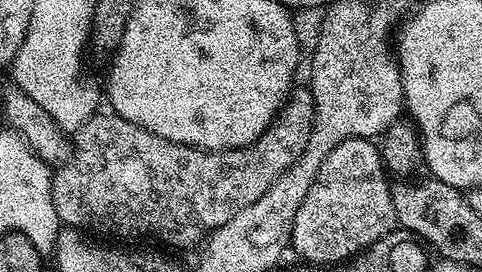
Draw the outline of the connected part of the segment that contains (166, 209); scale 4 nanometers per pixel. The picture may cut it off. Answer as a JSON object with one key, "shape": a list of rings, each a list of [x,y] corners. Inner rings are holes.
{"shape":[[[296,88],[289,93],[284,105],[278,111],[278,116],[273,118],[272,123],[264,129],[263,134],[252,145],[241,146],[235,150],[202,150],[199,146],[187,146],[181,142],[166,140],[138,124],[130,124],[130,120],[122,120],[117,114],[97,112],[91,118],[86,119],[71,135],[71,157],[67,162],[61,162],[59,166],[55,167],[54,173],[51,175],[53,204],[56,214],[65,227],[95,232],[97,235],[121,234],[124,238],[136,238],[139,234],[157,234],[162,241],[169,242],[172,246],[192,246],[200,237],[203,239],[209,232],[217,230],[219,226],[226,224],[234,216],[238,216],[238,212],[242,212],[242,208],[250,208],[250,204],[254,204],[254,200],[261,198],[272,187],[274,180],[278,180],[278,176],[282,176],[282,172],[286,172],[292,167],[294,160],[298,160],[298,156],[302,156],[302,152],[310,140],[315,119],[316,108],[311,89],[299,90]]]}

